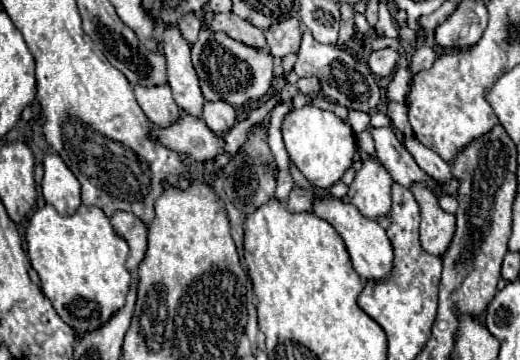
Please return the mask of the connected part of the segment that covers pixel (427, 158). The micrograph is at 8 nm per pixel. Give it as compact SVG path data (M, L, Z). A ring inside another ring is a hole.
M403 137L403 143L405 143L407 151L413 155L413 159L417 161L417 165L423 171L427 171L427 175L431 175L435 179L435 183L449 183L453 179L449 163L445 163L435 151L421 145L415 137Z

